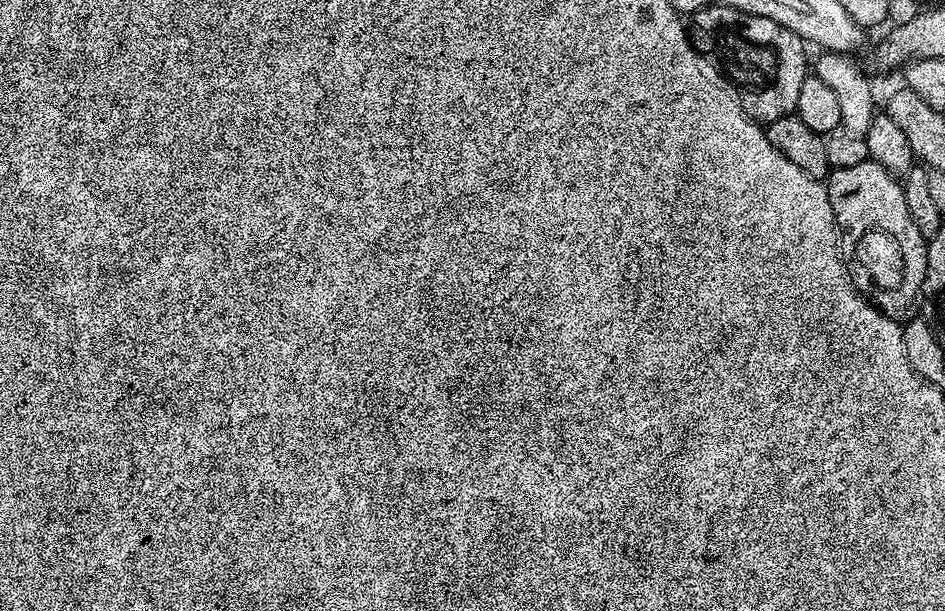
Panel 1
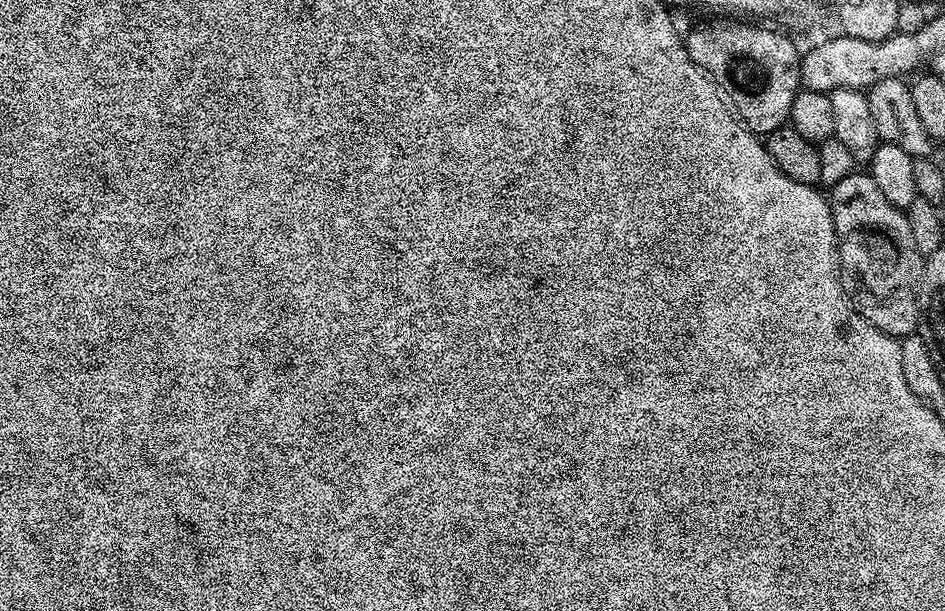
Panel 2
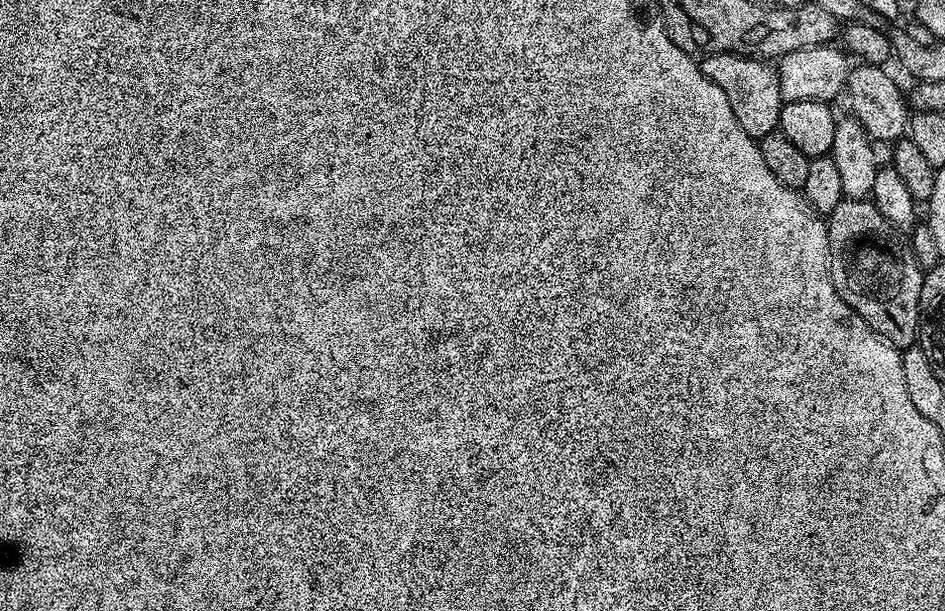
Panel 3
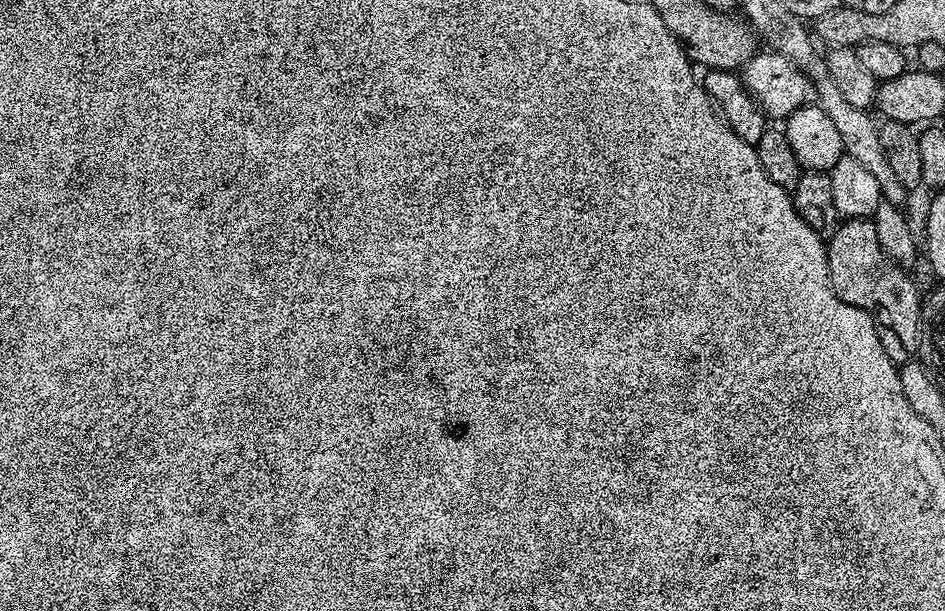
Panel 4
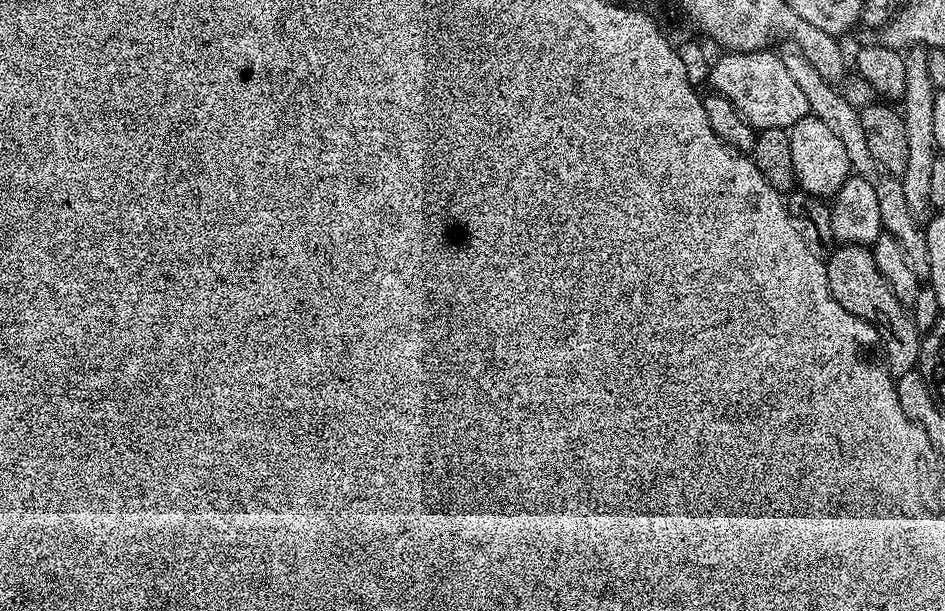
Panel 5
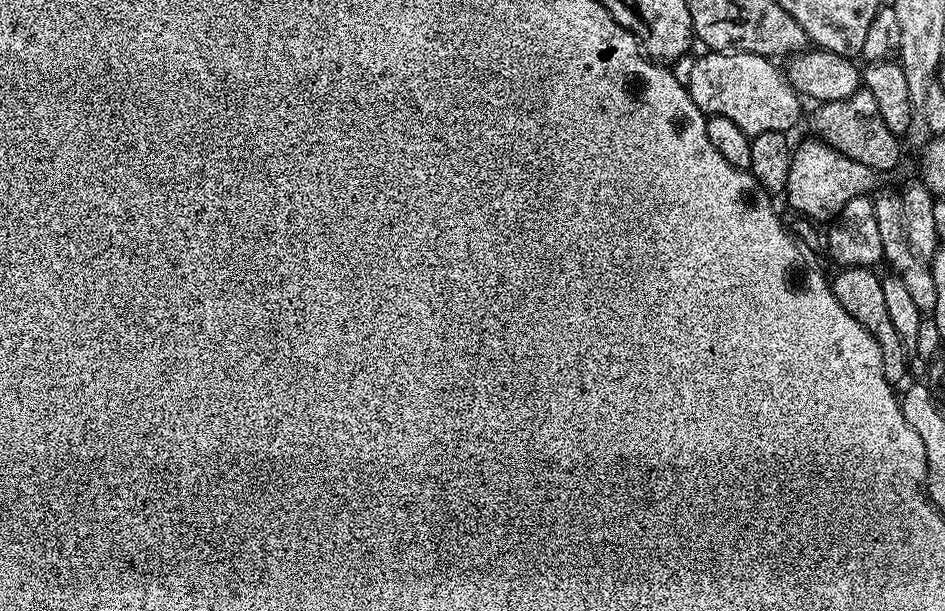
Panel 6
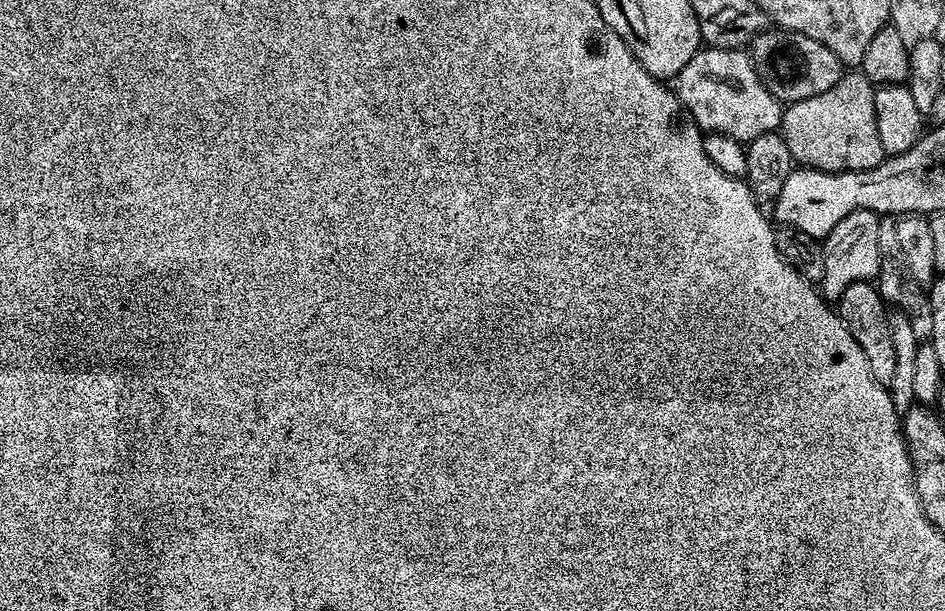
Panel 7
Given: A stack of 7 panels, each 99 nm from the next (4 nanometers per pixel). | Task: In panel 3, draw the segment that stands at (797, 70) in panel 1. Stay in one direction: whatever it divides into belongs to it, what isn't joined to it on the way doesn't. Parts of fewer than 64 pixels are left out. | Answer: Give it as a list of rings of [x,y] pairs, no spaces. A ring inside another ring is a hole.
[[[714,52],[699,61],[700,69],[730,98],[730,110],[738,118],[738,126],[754,141],[777,131],[780,126],[780,109],[786,101],[780,93],[779,71],[769,61],[755,56],[739,56],[733,52]]]

